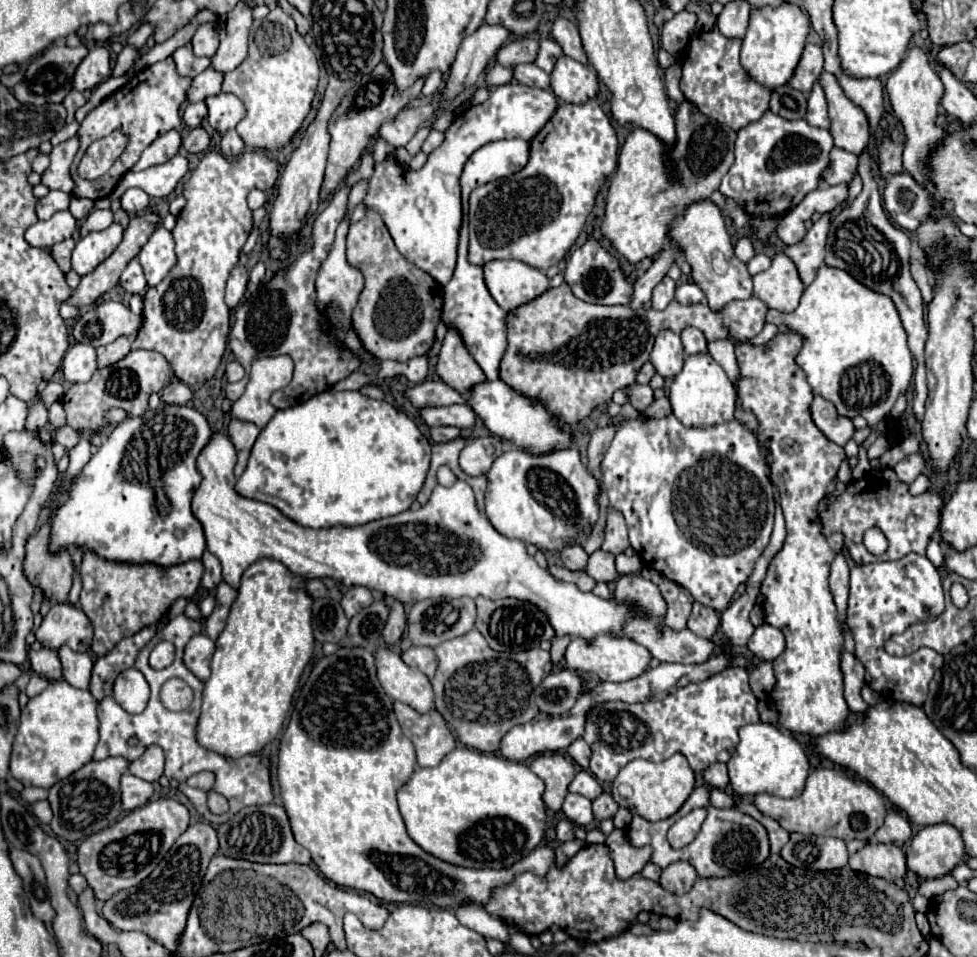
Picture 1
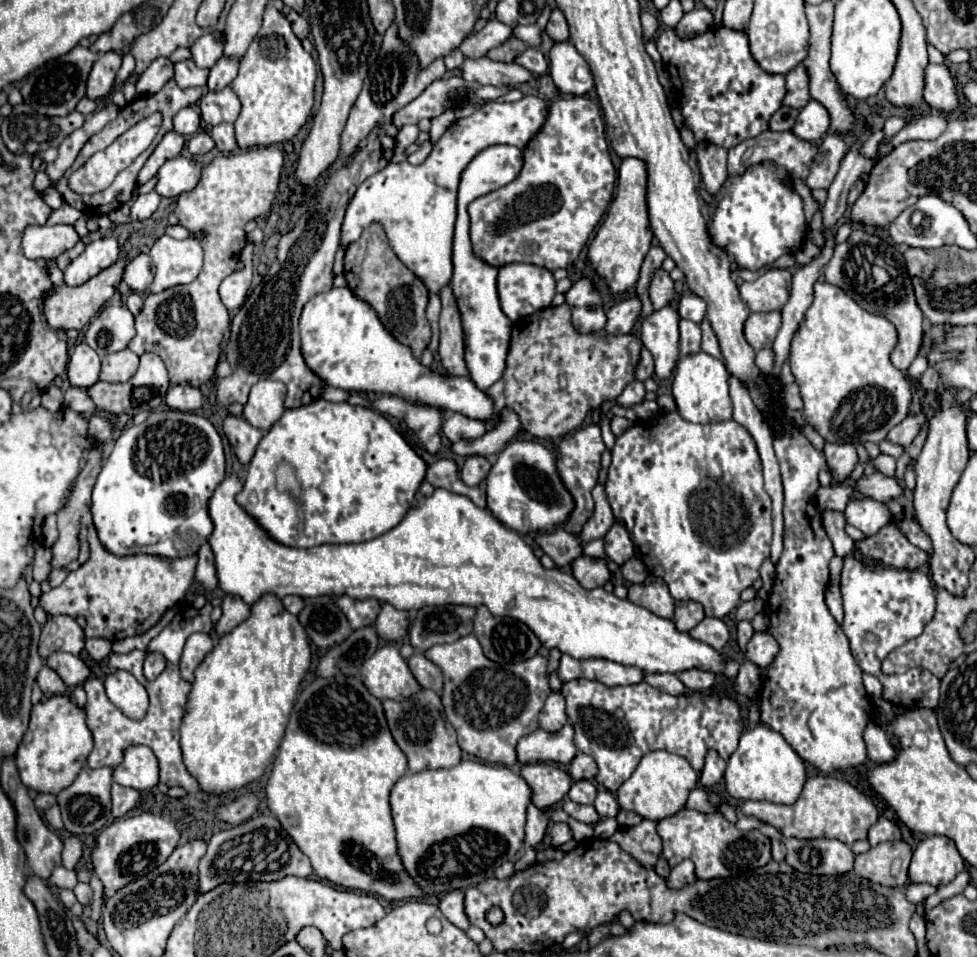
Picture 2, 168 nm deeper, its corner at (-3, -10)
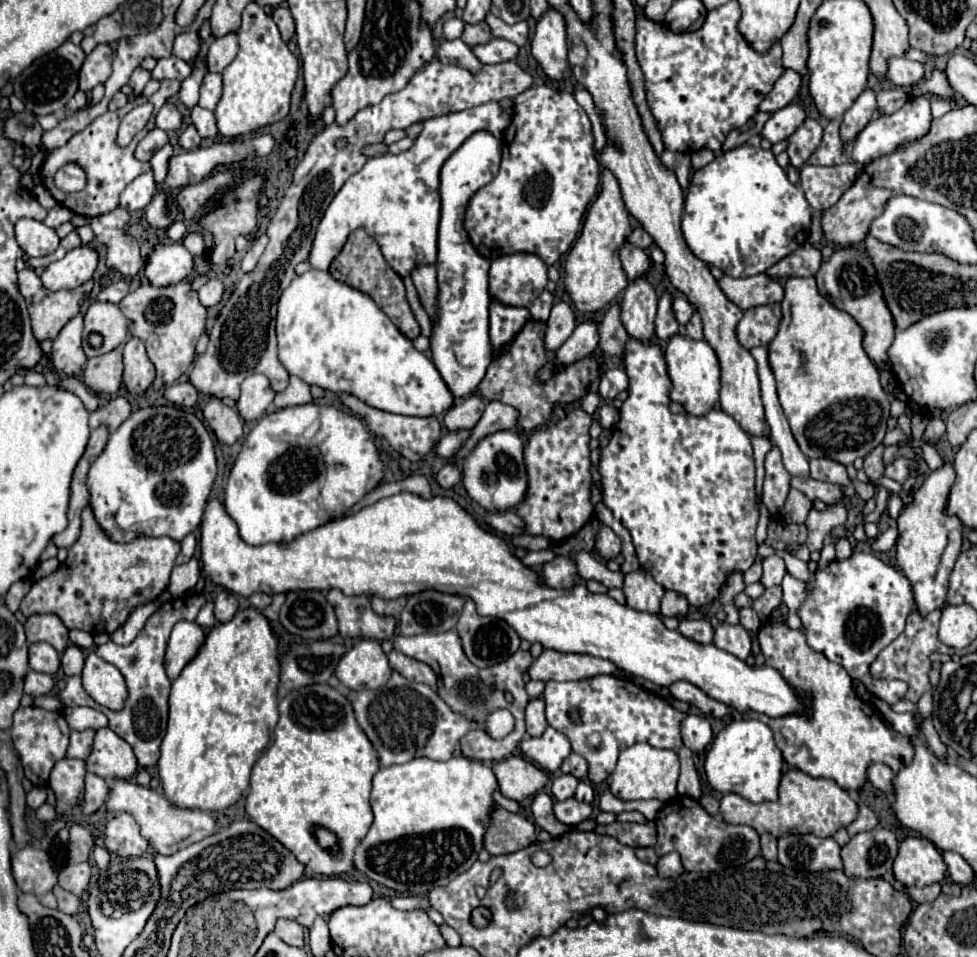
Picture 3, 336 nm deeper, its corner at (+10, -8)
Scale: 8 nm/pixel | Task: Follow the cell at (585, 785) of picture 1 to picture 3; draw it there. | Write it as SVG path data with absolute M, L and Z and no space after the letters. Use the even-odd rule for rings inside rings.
M559 774L555 780L553 780L553 796L557 800L567 800L575 794L575 788L577 788L577 778L571 776L571 774Z

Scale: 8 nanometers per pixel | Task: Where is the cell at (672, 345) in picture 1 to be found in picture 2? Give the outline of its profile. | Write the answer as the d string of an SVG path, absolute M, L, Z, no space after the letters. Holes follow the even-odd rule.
M670 306L652 312L646 320L642 320L642 342L654 356L656 376L660 380L666 380L680 360L678 320L678 312Z

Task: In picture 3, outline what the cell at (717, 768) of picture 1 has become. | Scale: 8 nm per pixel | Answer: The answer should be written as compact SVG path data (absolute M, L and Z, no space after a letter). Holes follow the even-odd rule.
M689 714L681 722L681 738L687 748L691 748L695 754L703 752L705 746L711 742L711 726L703 716Z

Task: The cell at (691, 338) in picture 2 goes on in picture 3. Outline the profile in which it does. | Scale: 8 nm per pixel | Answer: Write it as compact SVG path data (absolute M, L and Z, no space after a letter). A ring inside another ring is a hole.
M663 292L659 296L659 306L657 306L657 318L655 318L655 334L659 340L669 340L673 334L679 332L679 324L673 316L671 310L671 294Z

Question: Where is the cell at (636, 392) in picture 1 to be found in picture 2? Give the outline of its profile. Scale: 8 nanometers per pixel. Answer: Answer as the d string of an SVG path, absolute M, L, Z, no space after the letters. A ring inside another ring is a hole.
M634 380L632 384L626 386L626 390L618 396L616 402L618 402L618 406L622 406L622 408L632 408L632 406L636 406L636 404L642 404L642 402L644 402L644 396L646 396L644 384L638 382L638 380Z

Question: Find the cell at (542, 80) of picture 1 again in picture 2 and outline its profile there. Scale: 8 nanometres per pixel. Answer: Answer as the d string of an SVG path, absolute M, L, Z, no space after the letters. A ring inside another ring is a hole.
M490 58L464 60L462 78L466 84L490 84L490 86L520 86L536 76L518 64L494 62Z

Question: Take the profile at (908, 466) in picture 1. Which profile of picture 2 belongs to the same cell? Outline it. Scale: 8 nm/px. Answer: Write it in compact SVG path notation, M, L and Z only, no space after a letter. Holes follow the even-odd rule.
M874 472L872 476L862 476L856 482L856 490L862 492L864 496L880 500L880 502L888 502L888 500L894 500L900 494L904 494L904 486L900 484L898 478L894 478L894 476L890 478L880 472Z

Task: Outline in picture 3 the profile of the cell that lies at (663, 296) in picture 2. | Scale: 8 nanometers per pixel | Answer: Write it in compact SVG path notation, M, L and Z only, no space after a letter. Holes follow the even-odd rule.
M625 242L621 248L619 248L619 258L621 258L621 264L623 264L623 270L625 274L633 280L637 276L645 276L645 272L649 270L651 266L651 260L649 256L639 250L637 246L631 246L631 242Z

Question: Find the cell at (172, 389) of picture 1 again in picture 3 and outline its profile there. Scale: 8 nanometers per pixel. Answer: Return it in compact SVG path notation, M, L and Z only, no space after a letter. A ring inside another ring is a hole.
M183 382L183 384L173 384L165 390L165 398L177 406L193 406L199 398L199 392L195 390L195 386L191 382Z

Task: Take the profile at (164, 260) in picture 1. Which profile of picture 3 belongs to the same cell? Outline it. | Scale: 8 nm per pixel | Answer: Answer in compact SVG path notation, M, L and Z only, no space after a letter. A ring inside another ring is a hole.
M159 244L149 256L145 276L153 286L169 286L177 284L193 272L193 256L181 244Z

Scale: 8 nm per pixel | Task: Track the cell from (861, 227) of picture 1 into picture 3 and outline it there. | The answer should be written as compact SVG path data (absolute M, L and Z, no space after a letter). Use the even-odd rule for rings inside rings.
M859 246L837 248L833 256L821 264L819 274L815 276L819 294L823 294L835 308L847 312L863 328L863 348L867 356L881 368L887 366L887 350L895 338L895 324L887 304L883 300L883 290L875 278L875 268L869 256Z

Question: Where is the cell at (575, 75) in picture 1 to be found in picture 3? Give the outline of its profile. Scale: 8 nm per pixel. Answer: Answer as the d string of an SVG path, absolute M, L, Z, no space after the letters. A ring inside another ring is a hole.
M547 8L541 14L531 38L535 60L541 64L545 74L553 80L567 78L567 24L563 14L555 8Z

